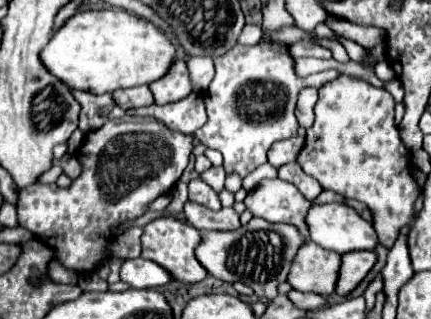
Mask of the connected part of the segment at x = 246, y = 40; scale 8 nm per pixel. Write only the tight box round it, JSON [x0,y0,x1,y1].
[238,25,262,45]

